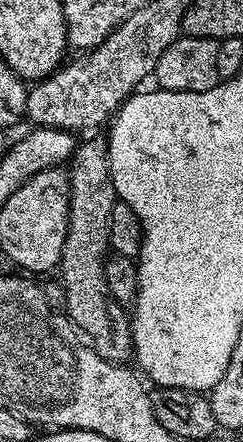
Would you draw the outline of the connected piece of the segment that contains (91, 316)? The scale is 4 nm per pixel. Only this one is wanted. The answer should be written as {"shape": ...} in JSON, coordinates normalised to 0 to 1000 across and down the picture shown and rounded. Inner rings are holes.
{"shape":[[[432,317],[354,319],[292,344],[280,357],[280,407],[280,532],[263,541],[247,593],[247,633],[272,661],[263,706],[366,765],[416,808],[502,821],[543,799],[543,726],[523,701],[486,690],[477,676],[461,676],[461,658],[444,658],[444,631],[428,622],[453,563],[444,505],[461,495],[461,468],[477,452]]]}

